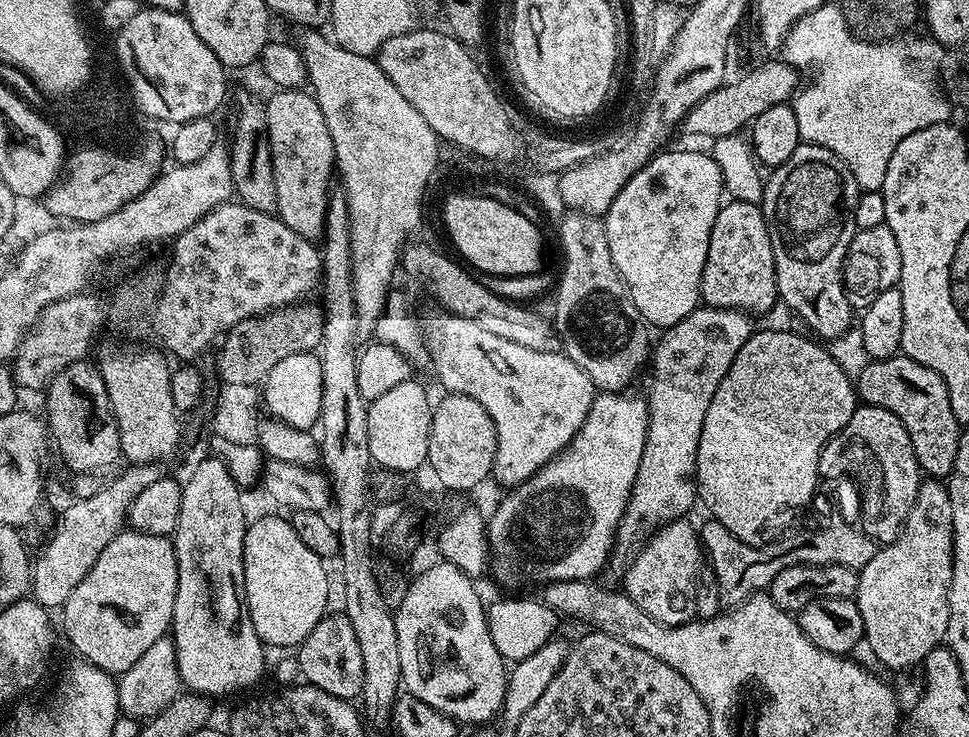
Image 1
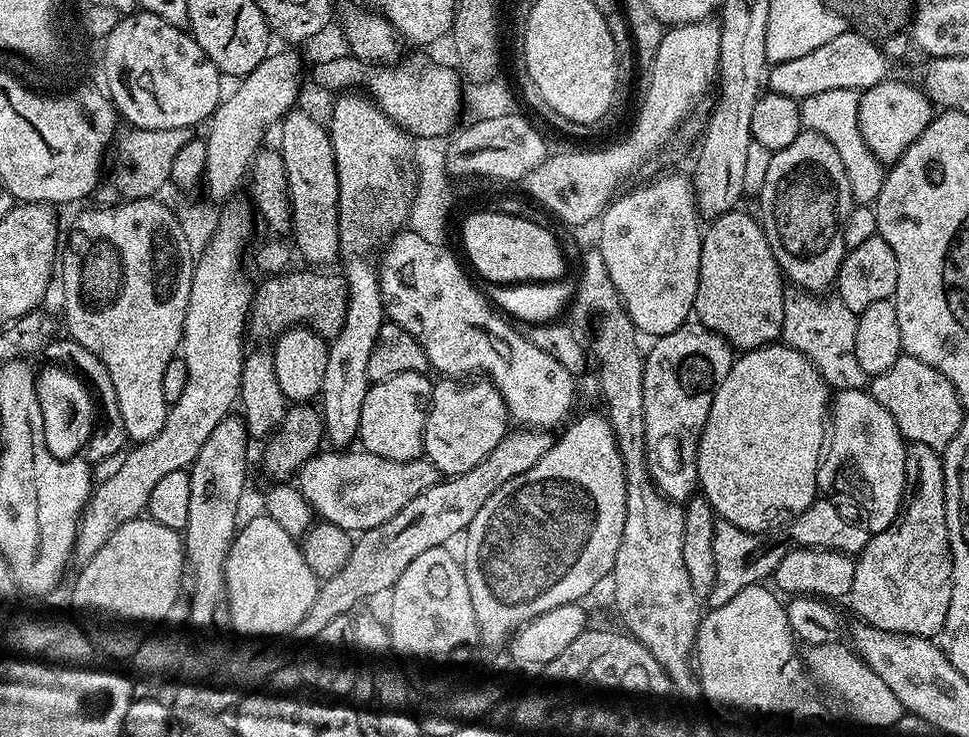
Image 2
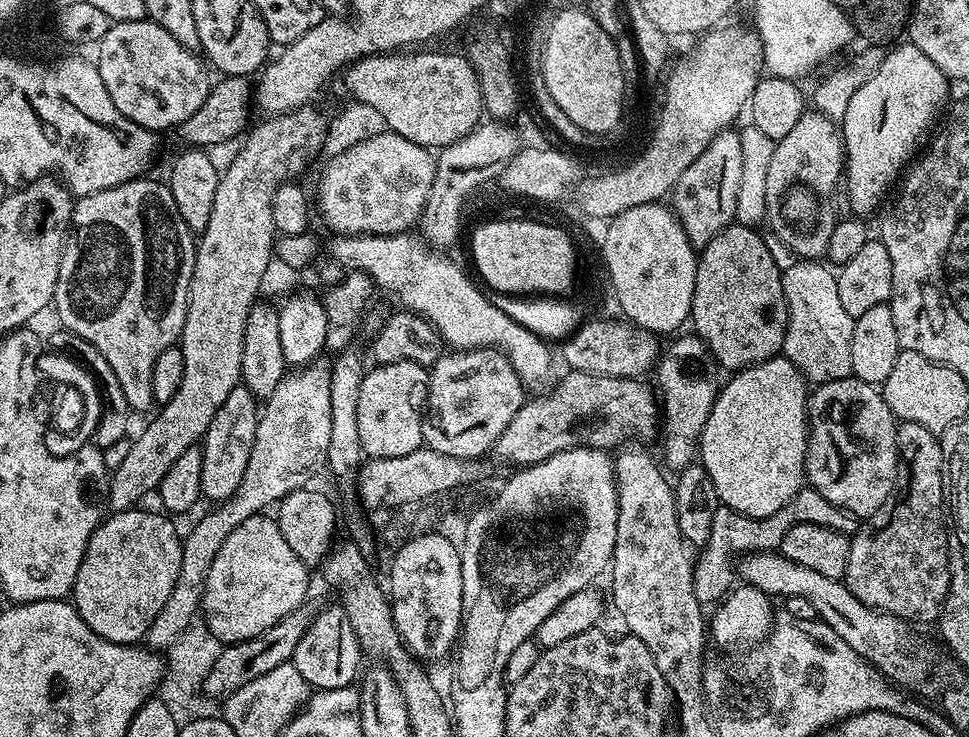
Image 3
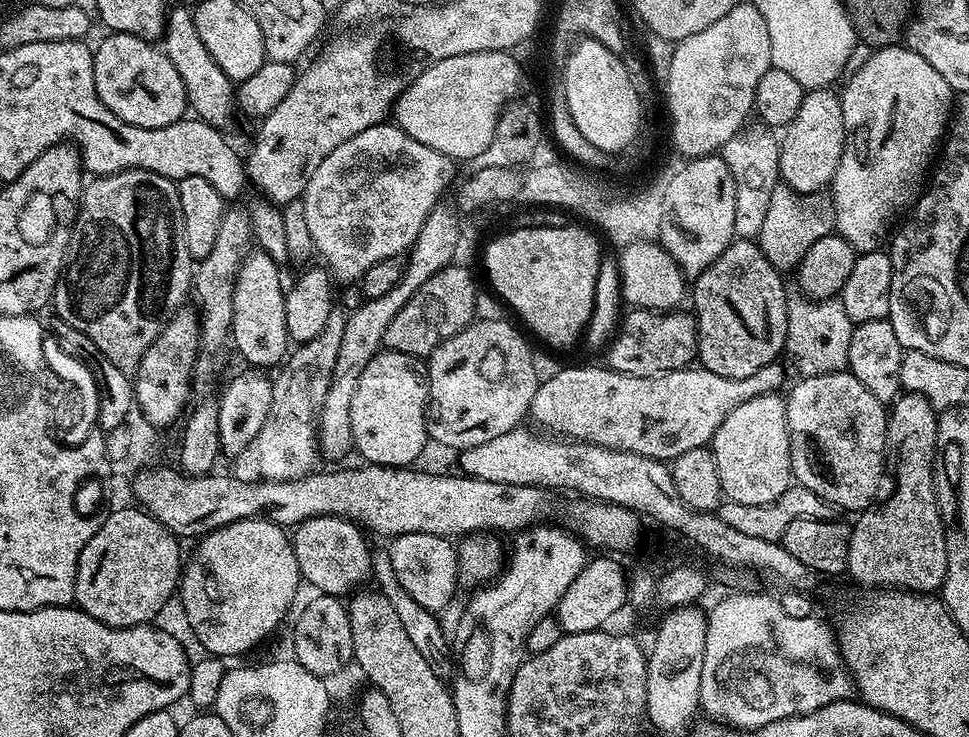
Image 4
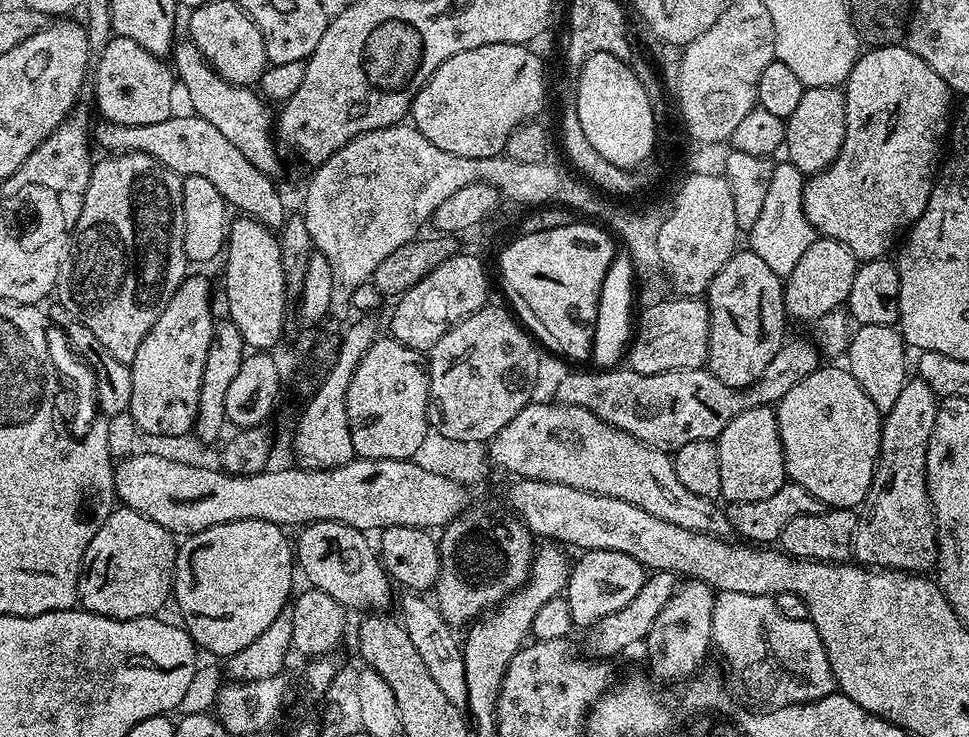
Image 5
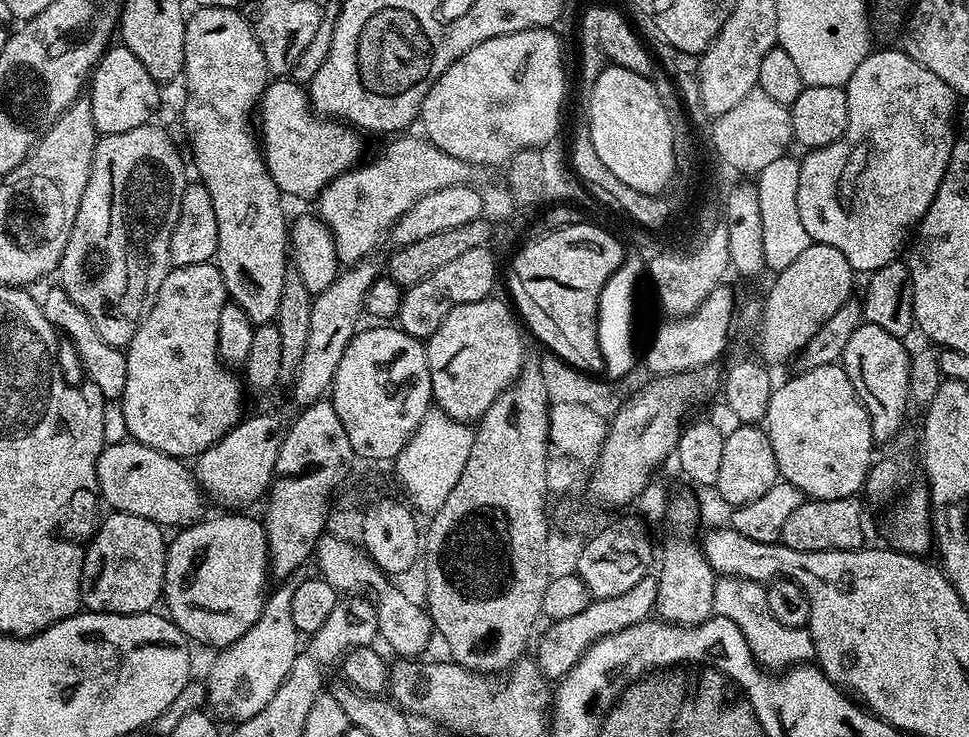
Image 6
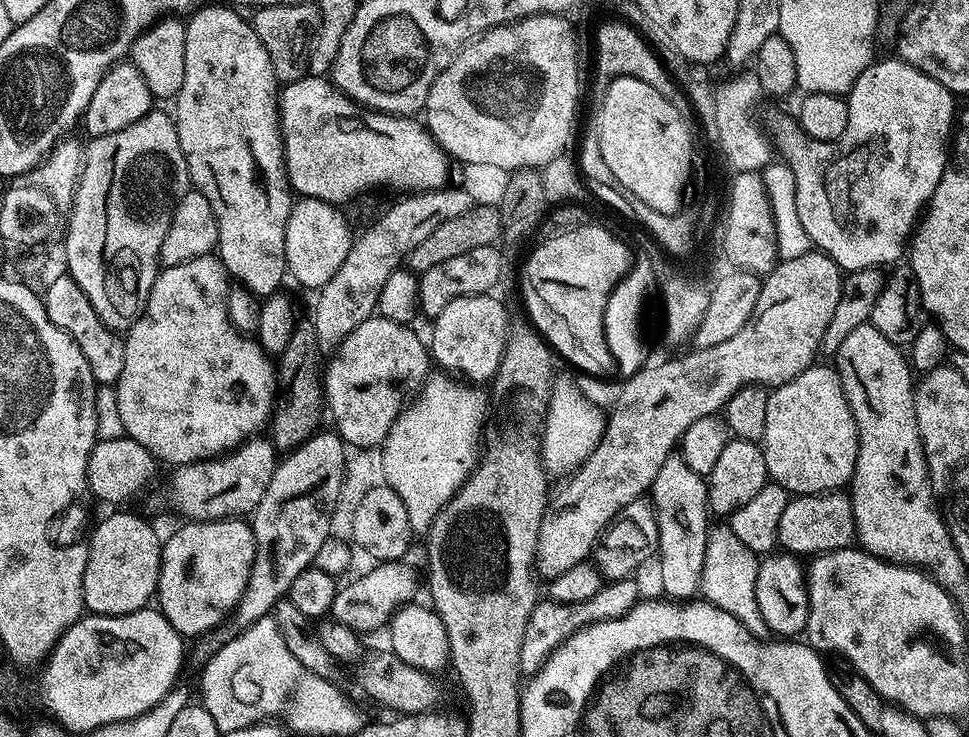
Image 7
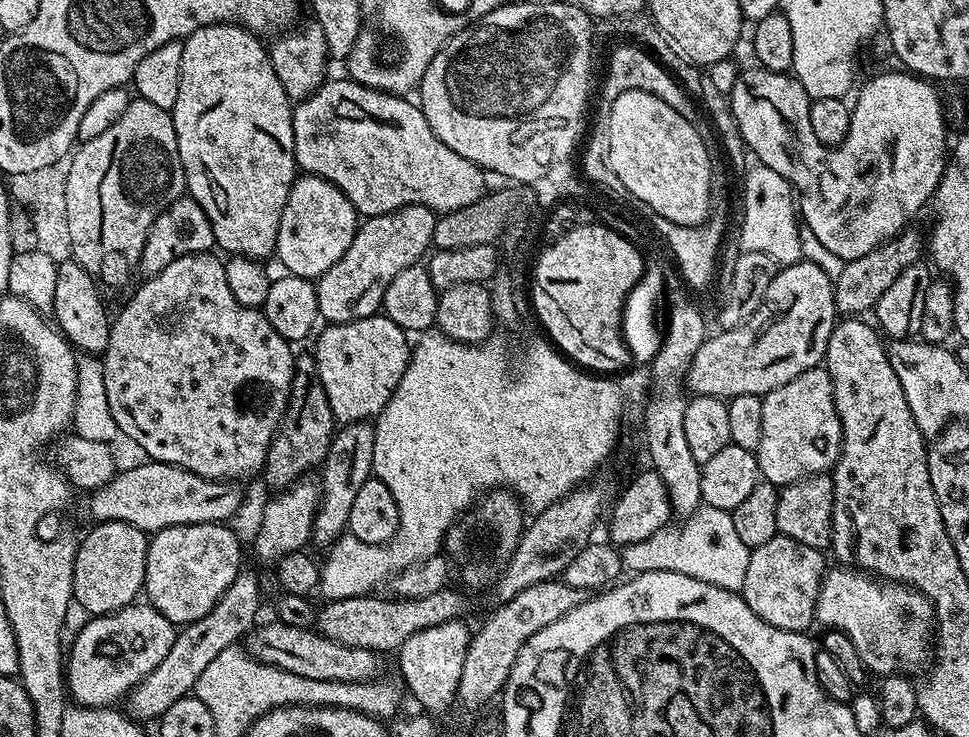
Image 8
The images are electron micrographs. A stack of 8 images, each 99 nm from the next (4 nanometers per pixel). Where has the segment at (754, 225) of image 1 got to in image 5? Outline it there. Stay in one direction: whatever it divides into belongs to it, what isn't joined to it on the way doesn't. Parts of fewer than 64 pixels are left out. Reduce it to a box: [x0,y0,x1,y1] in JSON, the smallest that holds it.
[706,250,786,388]

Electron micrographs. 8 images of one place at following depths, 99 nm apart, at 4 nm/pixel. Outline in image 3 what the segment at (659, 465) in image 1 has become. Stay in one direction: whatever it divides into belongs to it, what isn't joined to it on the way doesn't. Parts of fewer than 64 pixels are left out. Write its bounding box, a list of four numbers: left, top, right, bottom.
[654,334,722,470]

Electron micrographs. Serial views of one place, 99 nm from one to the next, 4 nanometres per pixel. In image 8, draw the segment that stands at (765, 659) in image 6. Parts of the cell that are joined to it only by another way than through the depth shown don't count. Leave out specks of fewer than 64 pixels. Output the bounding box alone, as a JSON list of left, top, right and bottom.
[622,506,750,592]

